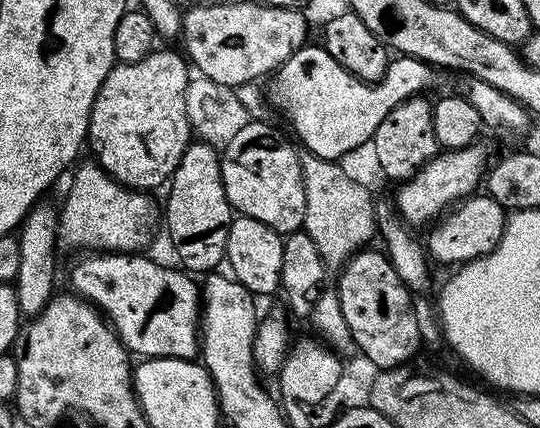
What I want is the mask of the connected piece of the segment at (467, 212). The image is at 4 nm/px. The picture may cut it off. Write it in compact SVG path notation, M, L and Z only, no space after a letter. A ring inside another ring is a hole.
M473 194L460 201L447 214L431 225L426 252L433 261L440 264L459 266L490 254L500 245L506 223L506 210L487 194Z

